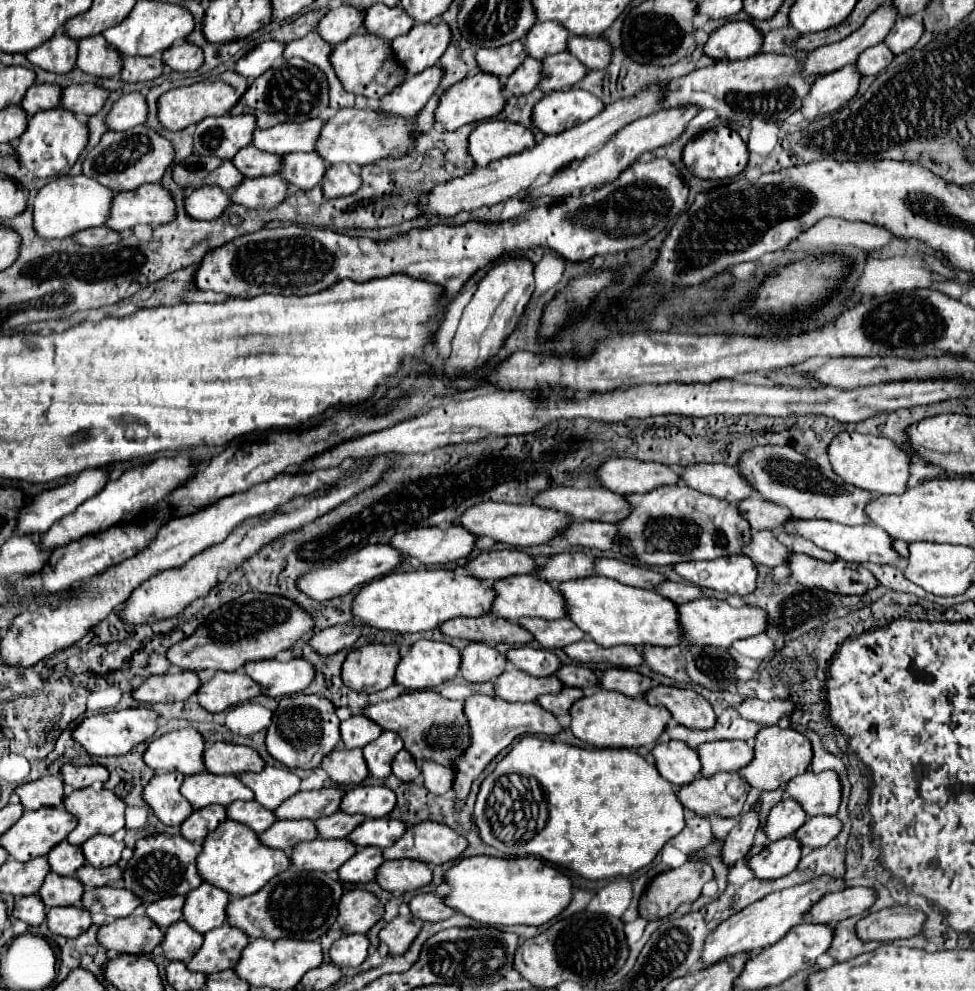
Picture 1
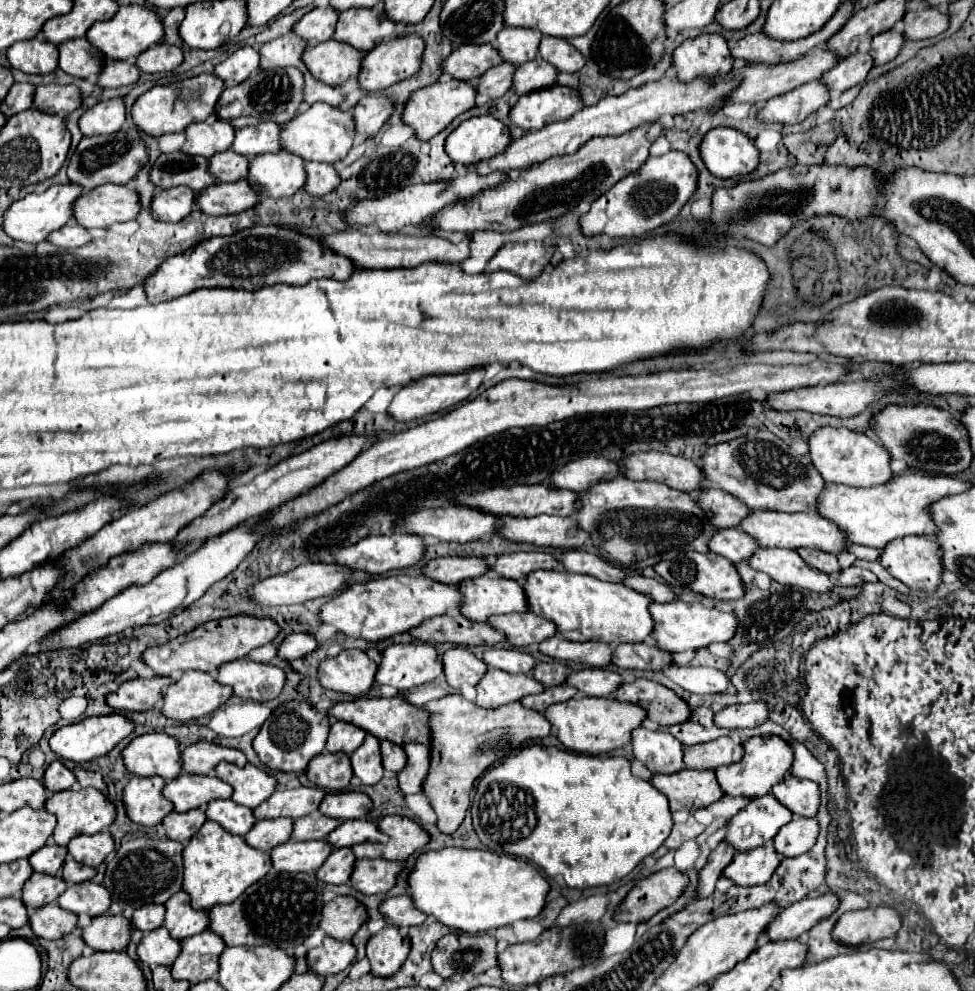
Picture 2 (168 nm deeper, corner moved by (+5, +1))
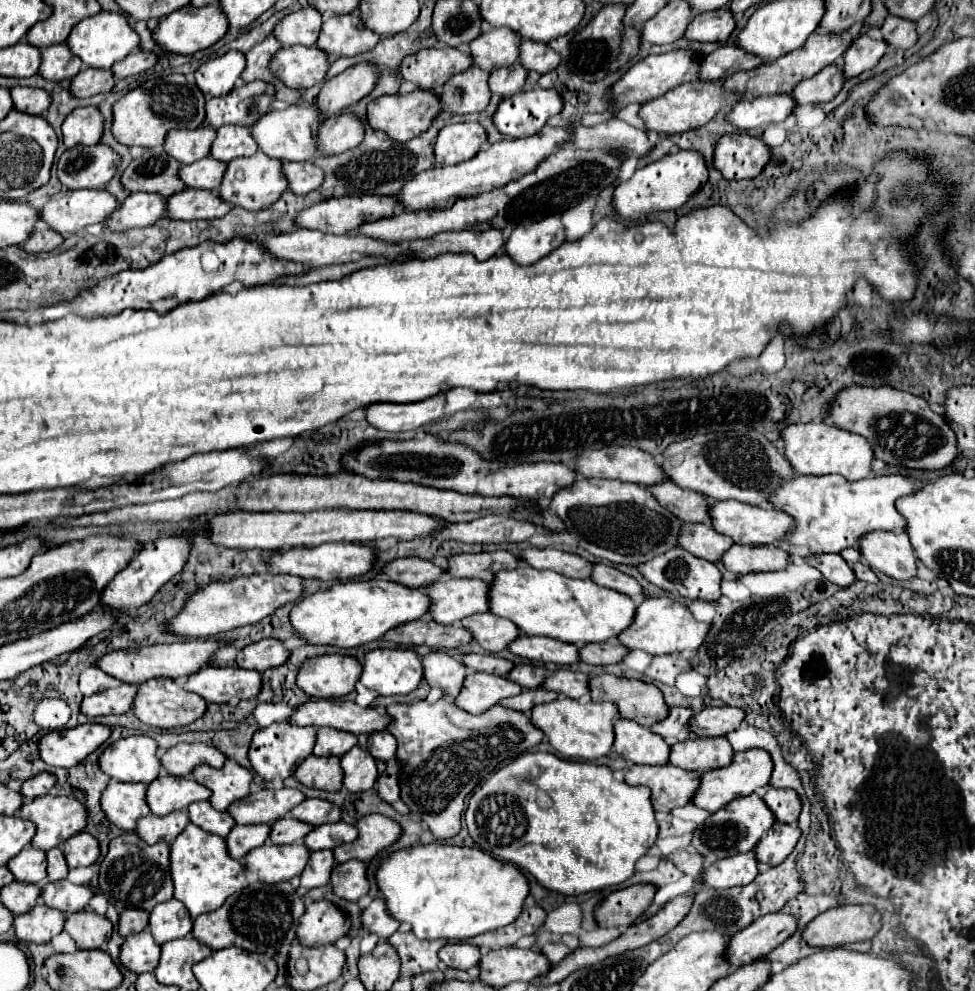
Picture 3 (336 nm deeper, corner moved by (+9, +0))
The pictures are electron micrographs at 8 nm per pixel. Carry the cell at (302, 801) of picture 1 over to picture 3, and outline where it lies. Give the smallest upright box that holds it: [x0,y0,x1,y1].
[226,787,306,825]

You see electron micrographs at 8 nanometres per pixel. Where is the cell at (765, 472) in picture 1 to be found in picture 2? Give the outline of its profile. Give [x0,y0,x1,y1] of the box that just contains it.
[702,432,826,514]

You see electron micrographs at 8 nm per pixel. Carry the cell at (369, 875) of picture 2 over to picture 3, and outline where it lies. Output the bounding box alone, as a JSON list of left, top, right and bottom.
[330,859,370,901]

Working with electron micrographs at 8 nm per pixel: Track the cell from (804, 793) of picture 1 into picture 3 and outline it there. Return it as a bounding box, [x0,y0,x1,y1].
[764,787,800,825]

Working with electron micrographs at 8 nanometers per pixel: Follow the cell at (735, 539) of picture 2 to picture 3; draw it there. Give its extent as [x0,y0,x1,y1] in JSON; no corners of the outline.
[678,523,732,563]

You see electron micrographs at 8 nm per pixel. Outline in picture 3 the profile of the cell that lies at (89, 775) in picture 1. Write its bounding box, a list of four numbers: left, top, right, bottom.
[20,773,56,801]

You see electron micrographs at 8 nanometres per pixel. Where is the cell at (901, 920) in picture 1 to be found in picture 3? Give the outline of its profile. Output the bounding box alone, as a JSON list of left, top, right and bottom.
[802,905,880,947]

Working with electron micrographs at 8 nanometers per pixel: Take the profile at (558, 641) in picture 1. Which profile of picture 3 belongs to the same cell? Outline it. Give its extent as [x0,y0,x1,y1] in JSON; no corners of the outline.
[462,613,520,653]

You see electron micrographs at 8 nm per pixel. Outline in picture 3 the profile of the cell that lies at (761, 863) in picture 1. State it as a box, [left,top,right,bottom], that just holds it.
[702,853,758,889]

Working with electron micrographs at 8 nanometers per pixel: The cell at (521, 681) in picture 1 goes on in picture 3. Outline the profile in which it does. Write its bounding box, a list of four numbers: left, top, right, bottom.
[456,673,522,715]

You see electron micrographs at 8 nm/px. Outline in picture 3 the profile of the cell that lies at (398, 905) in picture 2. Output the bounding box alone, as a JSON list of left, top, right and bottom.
[362,897,400,941]

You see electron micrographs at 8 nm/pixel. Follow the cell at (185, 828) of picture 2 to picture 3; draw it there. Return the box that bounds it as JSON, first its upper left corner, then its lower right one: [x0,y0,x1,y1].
[136,811,188,845]

